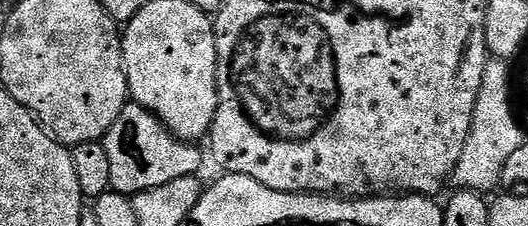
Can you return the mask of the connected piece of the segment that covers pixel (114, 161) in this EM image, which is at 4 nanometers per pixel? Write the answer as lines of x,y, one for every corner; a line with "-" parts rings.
132,101
121,110
103,142
111,160
111,188
120,195
132,197
141,191
155,189
155,185
167,185
167,181
200,172
201,151
197,148
200,146
172,135
153,112

